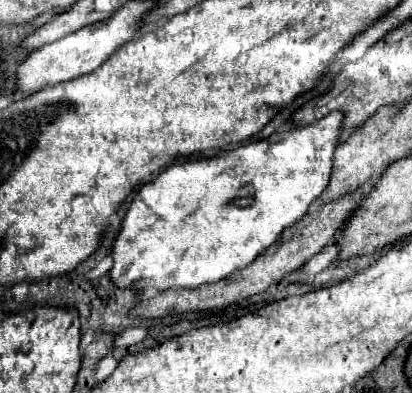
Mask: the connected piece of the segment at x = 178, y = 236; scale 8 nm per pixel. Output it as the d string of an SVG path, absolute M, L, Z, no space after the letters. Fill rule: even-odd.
M331 112L313 124L213 158L179 162L143 184L111 246L111 282L121 290L199 288L251 264L287 226L307 214L309 204L329 184L341 118L341 112Z

